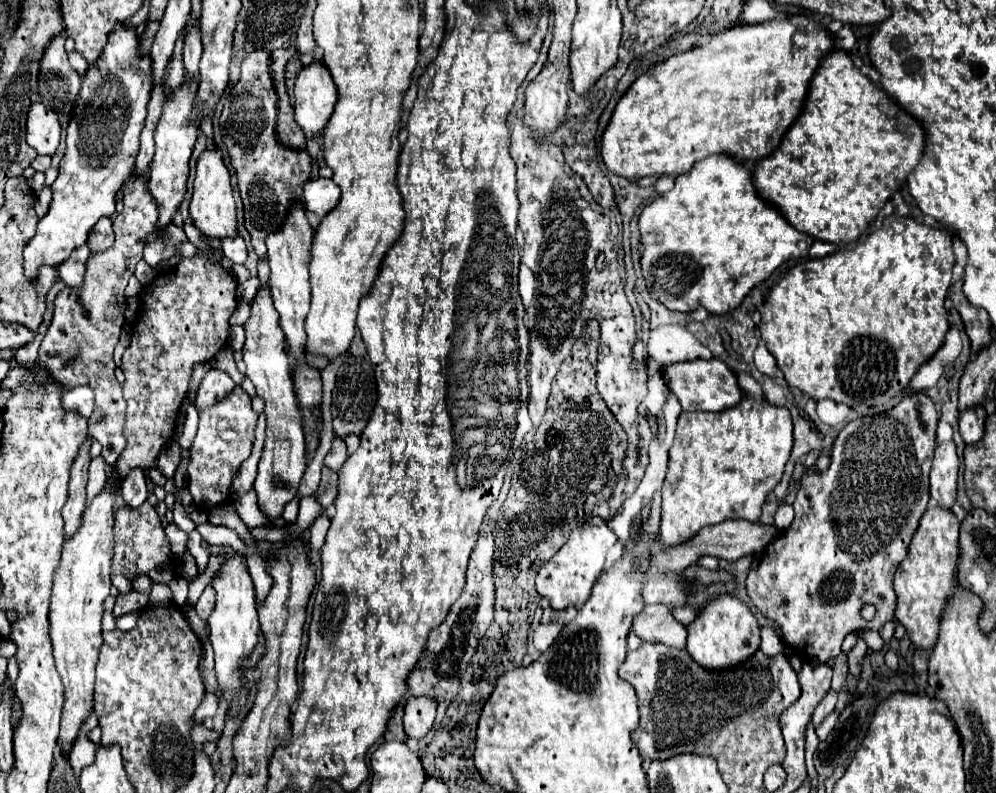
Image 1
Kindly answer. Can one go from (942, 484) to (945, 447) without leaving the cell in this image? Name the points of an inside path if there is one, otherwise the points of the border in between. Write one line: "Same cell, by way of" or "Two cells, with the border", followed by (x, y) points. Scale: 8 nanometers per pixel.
Same cell, by way of (952, 477)

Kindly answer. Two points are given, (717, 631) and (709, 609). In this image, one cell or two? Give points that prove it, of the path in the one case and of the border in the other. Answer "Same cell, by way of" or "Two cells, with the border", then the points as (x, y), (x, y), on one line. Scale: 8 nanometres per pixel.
Same cell, by way of (707, 621)

